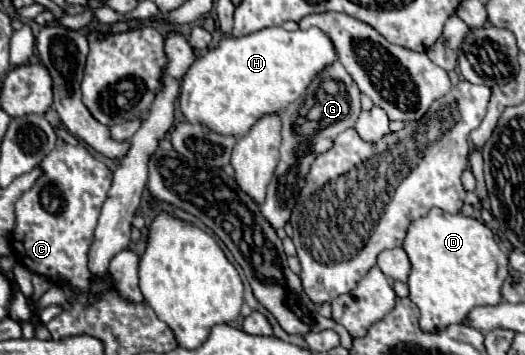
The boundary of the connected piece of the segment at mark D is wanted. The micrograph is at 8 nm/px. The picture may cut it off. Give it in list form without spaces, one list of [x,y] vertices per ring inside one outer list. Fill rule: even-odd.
[[[432,208],[424,218],[410,224],[404,250],[412,262],[412,272],[408,276],[410,300],[420,310],[420,328],[424,332],[436,332],[436,328],[448,328],[450,324],[466,324],[468,312],[474,306],[502,302],[500,290],[508,276],[508,256],[498,248],[494,234],[482,222],[462,214],[452,216],[440,208]]]

